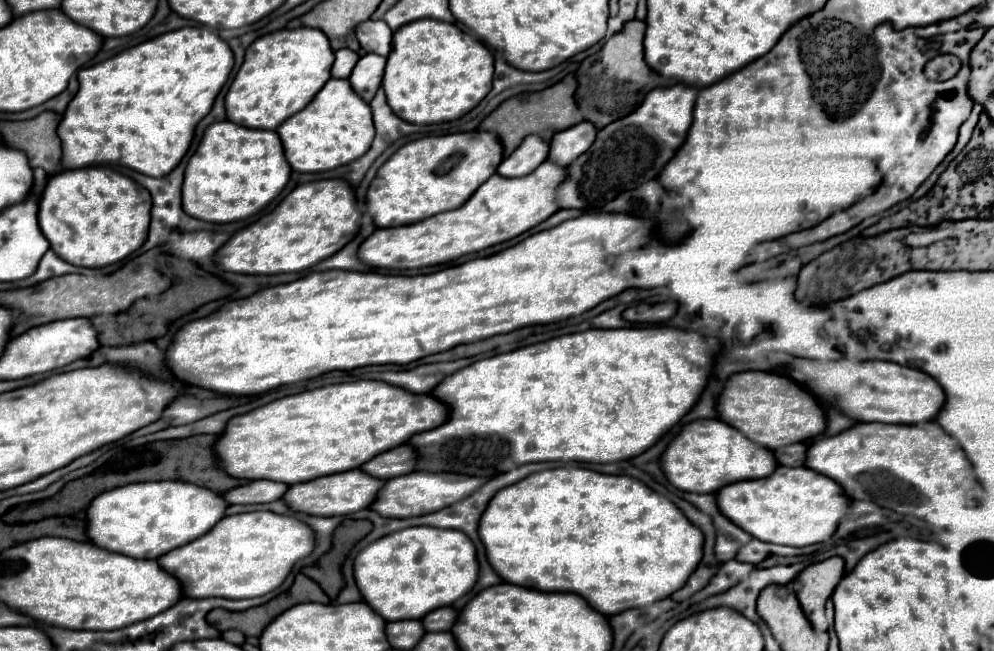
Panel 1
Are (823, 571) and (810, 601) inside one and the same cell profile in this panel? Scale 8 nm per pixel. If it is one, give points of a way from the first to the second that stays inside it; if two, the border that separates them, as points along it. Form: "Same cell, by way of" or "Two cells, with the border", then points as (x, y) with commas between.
Same cell, by way of (818, 588)

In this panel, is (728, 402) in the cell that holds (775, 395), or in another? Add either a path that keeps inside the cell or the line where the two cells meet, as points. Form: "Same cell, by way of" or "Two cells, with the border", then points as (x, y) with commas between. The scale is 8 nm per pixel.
Same cell, by way of (737, 400)

